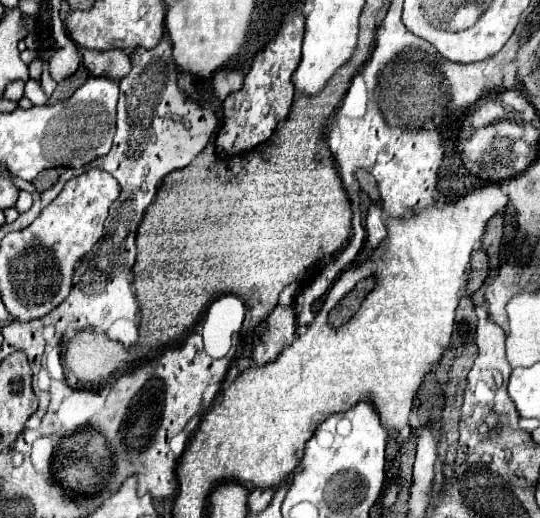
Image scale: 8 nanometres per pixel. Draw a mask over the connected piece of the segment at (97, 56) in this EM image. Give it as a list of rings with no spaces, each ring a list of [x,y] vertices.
[[[82,50],[82,62],[92,76],[120,80],[130,72],[130,56],[126,50]]]

